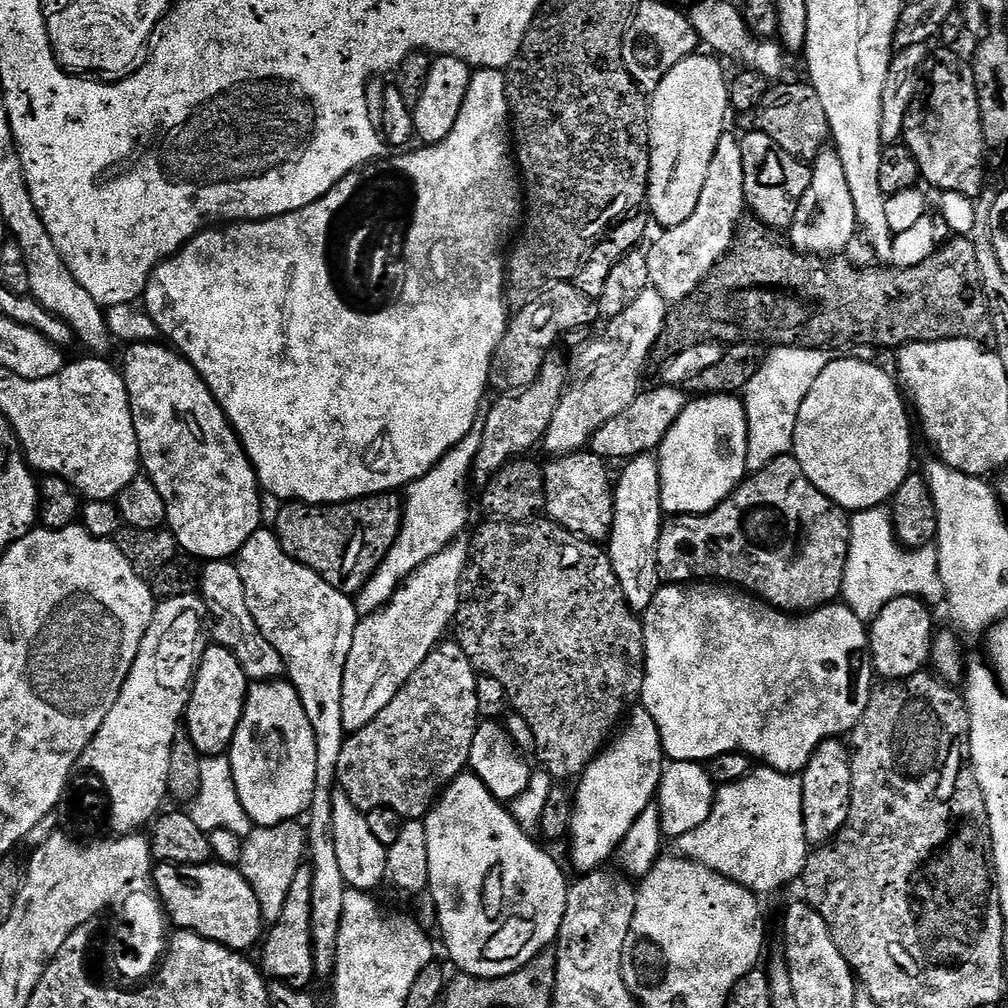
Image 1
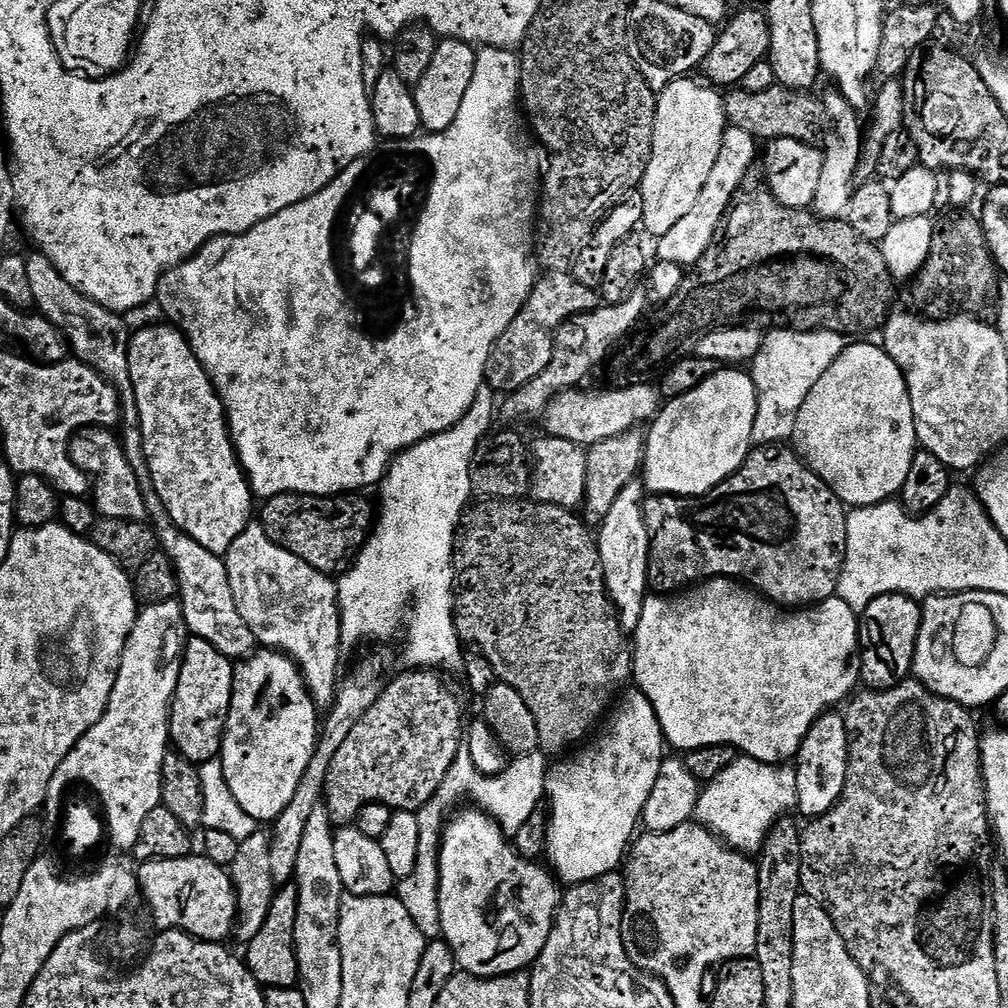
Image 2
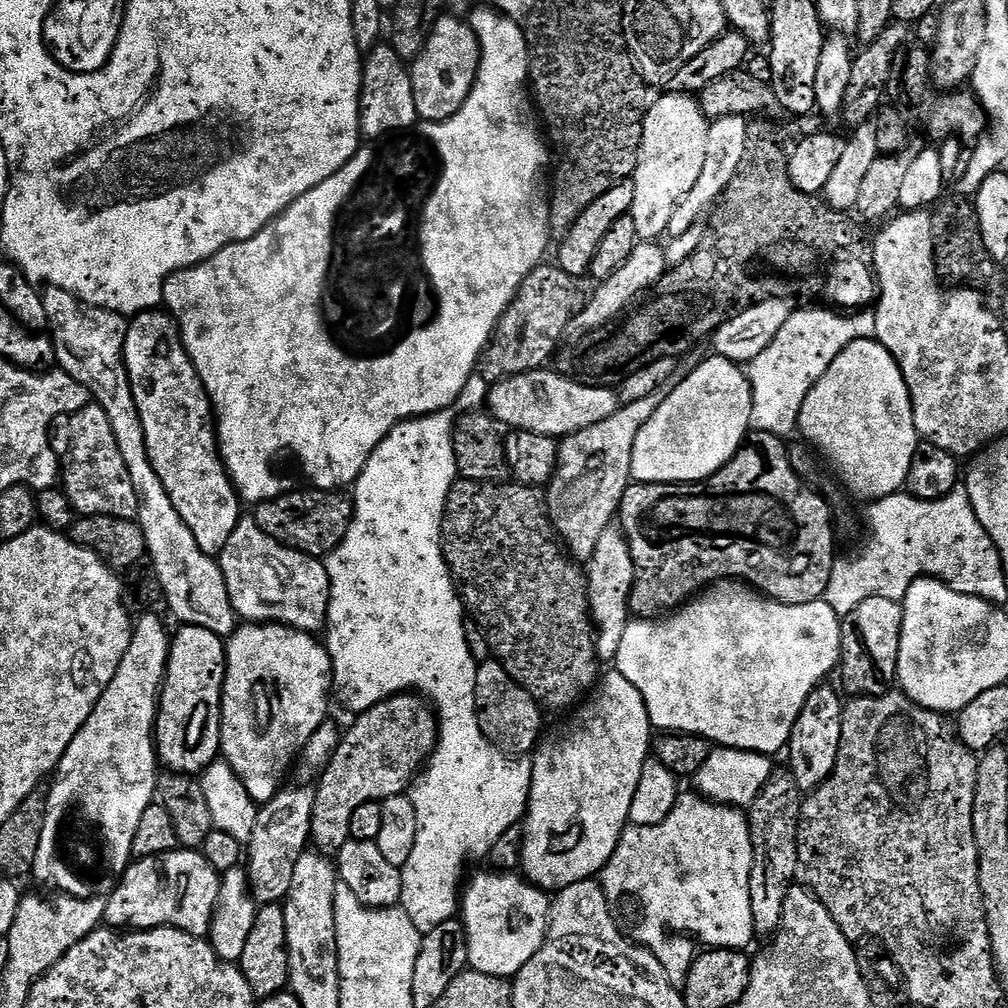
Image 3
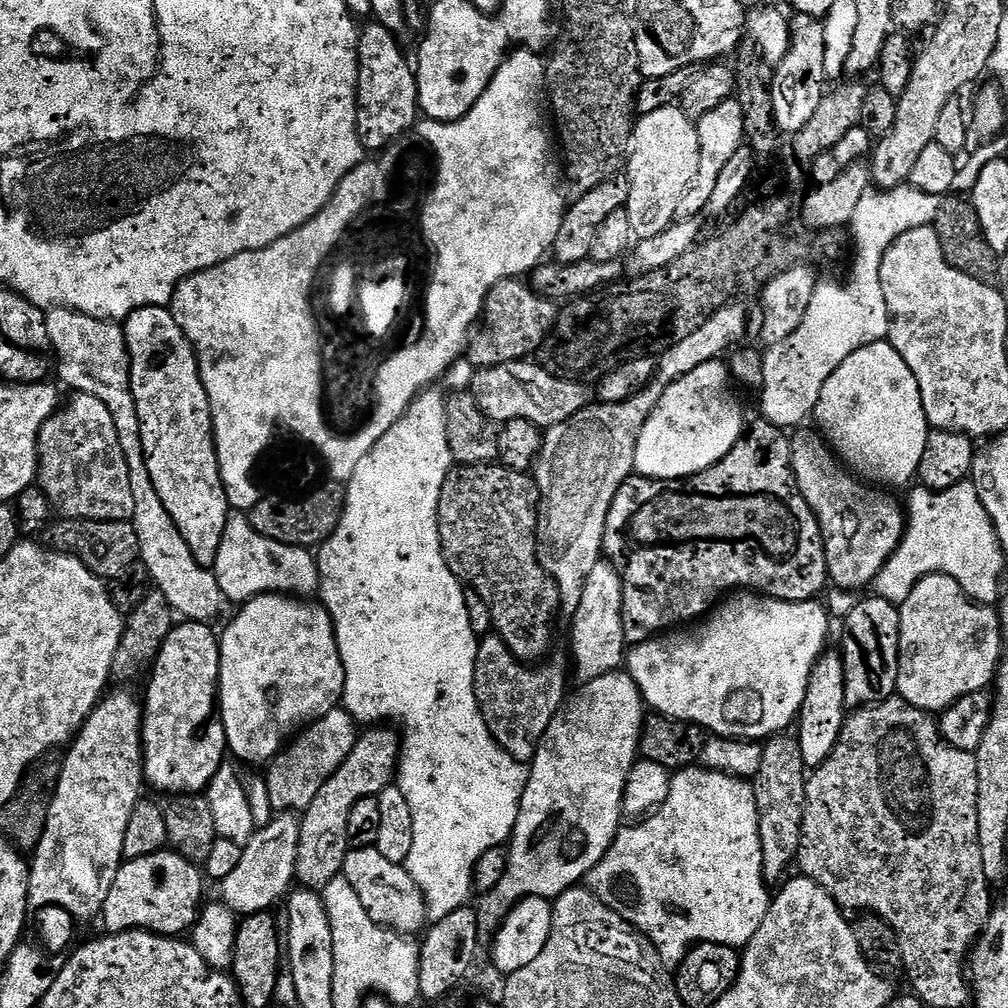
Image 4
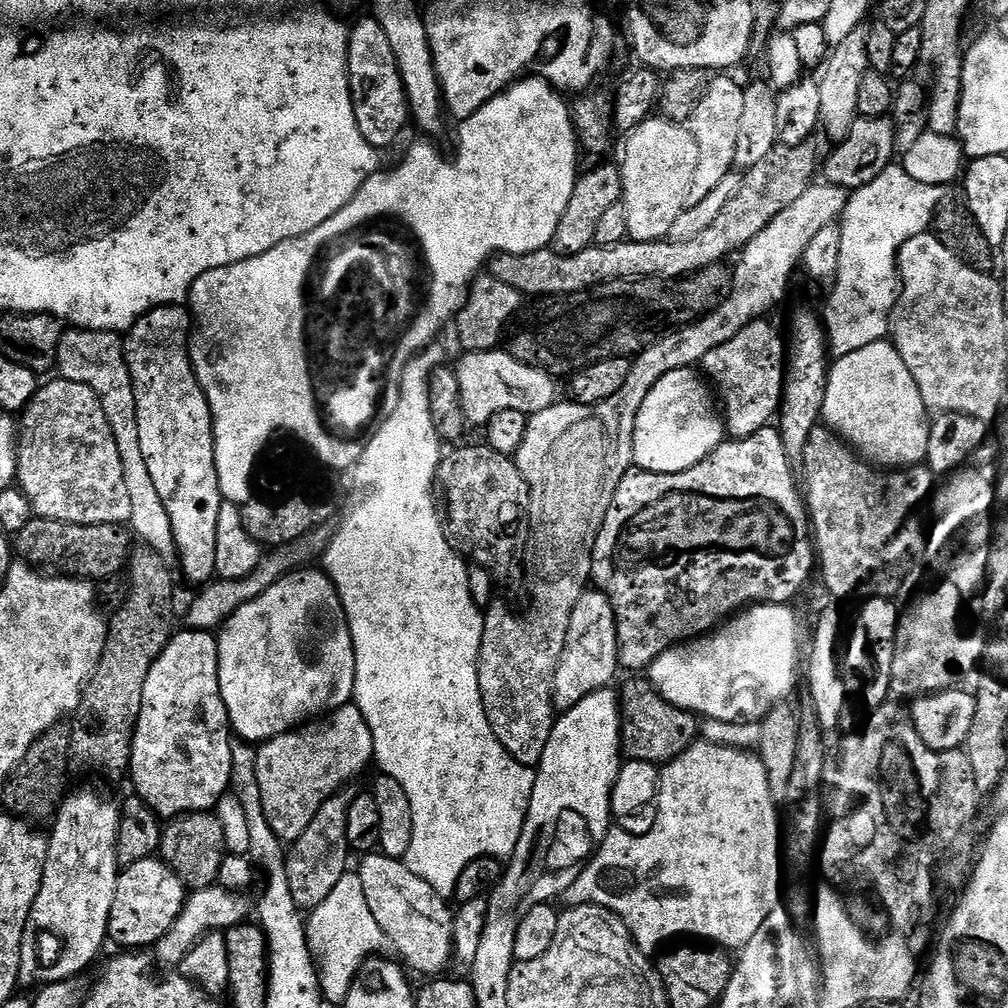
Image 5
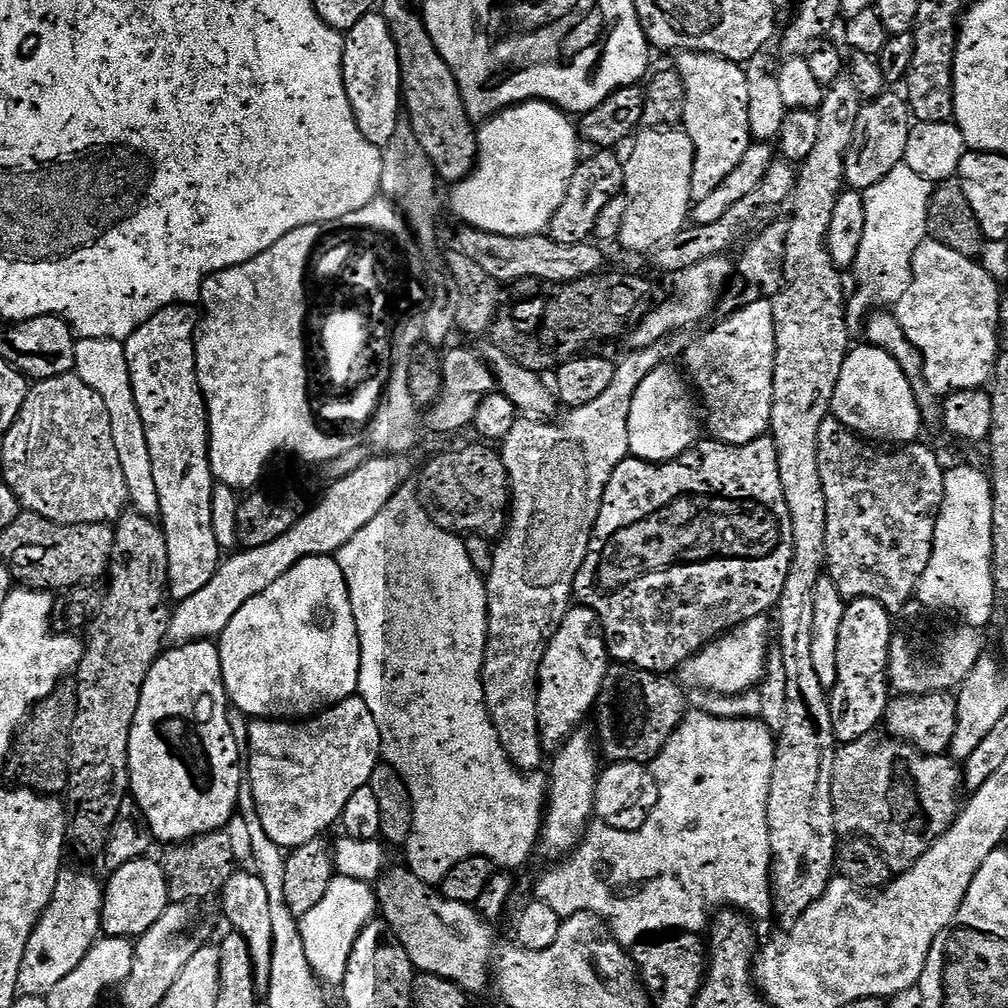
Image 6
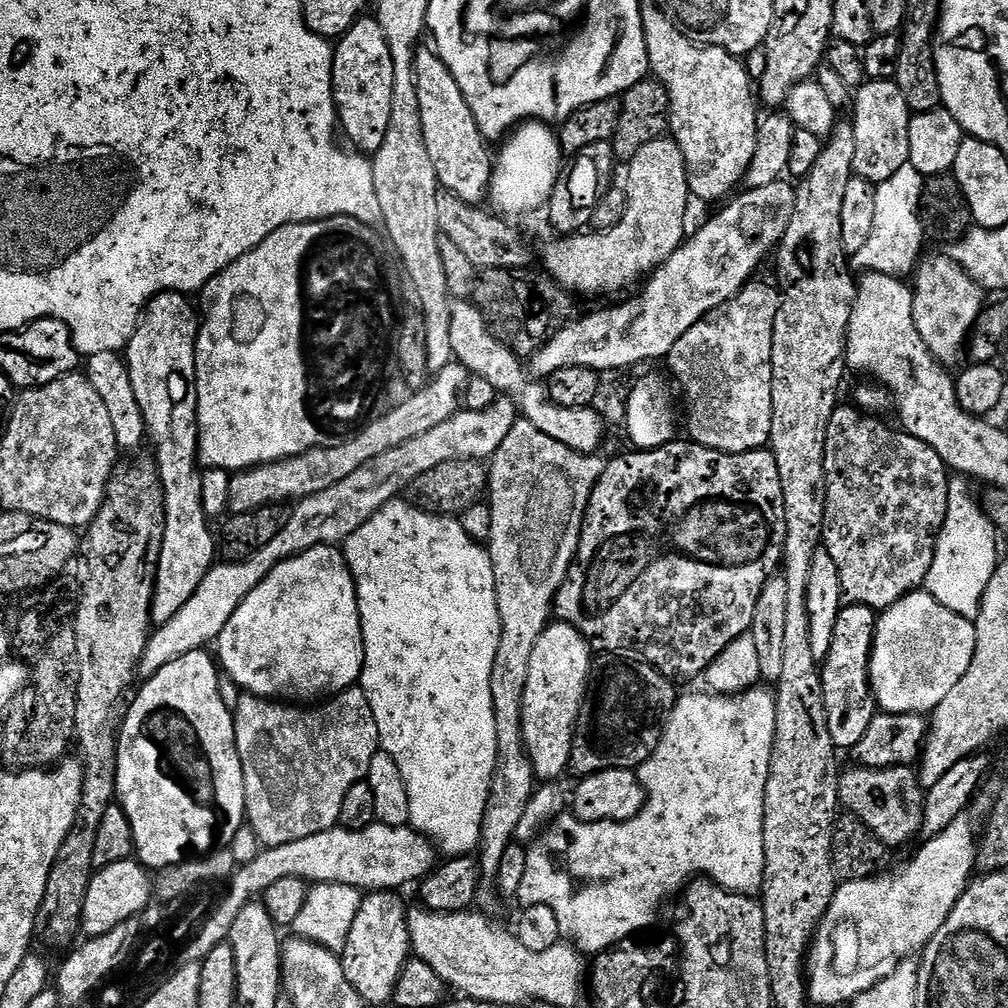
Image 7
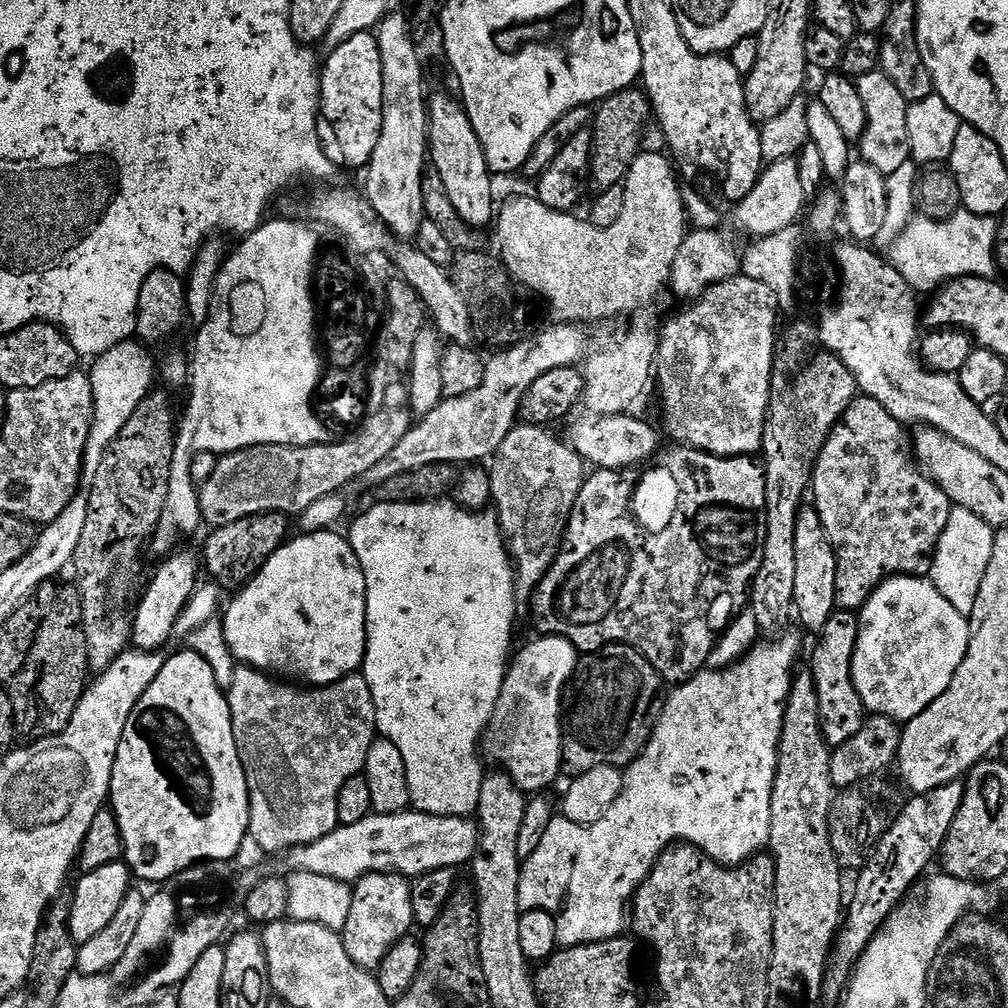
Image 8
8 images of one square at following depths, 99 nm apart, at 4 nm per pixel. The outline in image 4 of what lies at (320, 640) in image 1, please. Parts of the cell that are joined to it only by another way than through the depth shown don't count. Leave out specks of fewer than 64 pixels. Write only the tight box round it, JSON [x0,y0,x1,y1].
[212,510,320,604]

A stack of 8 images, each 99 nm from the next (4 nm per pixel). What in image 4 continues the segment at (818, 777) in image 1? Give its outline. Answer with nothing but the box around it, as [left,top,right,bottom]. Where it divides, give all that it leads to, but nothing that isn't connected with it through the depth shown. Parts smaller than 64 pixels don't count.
[796,648,847,768]

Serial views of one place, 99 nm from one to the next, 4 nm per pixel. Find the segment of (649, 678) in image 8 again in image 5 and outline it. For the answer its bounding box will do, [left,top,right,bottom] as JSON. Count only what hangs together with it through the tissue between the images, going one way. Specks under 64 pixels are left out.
[618,679,697,766]

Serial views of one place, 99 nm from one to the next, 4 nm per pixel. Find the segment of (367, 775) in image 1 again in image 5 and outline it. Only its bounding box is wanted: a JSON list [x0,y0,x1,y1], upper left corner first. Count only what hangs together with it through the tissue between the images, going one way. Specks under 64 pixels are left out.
[286,790,353,910]

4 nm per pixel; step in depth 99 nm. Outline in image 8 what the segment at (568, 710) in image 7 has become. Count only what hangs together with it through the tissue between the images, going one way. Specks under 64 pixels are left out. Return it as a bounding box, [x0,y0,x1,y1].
[490,636,578,794]

